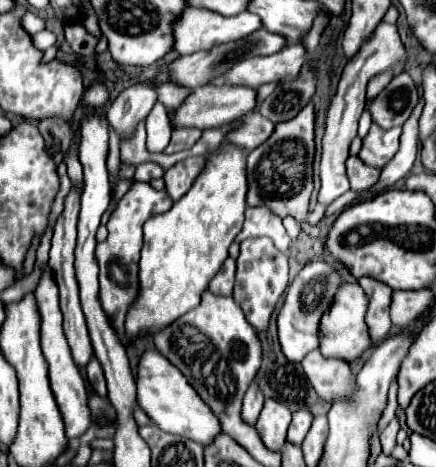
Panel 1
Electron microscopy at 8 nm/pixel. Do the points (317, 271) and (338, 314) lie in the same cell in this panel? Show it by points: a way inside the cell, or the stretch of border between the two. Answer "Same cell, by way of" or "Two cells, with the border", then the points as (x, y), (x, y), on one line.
Two cells, with the border (322, 337), (320, 332), (321, 319), (327, 312), (327, 309), (331, 308), (332, 302), (336, 300), (336, 294), (340, 286), (346, 283)

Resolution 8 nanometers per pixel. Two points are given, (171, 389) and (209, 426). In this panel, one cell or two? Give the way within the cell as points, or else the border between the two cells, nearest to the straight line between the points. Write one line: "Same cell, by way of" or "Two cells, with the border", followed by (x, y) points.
Same cell, by way of (185, 412)

